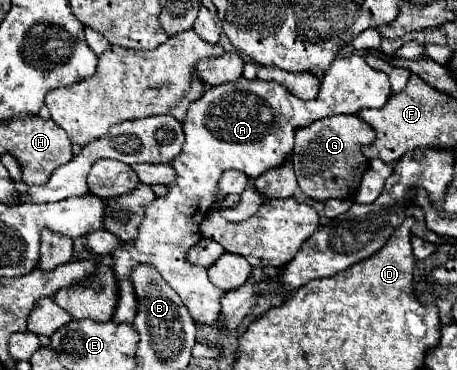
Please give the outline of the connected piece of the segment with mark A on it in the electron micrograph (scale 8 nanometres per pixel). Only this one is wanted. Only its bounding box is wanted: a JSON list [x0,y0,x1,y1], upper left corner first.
[112,56,390,324]

